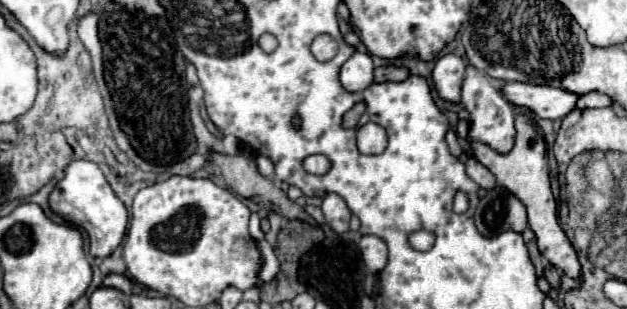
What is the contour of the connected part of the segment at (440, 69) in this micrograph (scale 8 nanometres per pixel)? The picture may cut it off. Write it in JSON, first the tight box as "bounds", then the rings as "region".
{"bounds":[433,54,467,102],"region":[[[447,54],[437,60],[433,70],[433,82],[441,98],[449,102],[461,100],[461,84],[467,72],[467,64],[457,54]]]}

